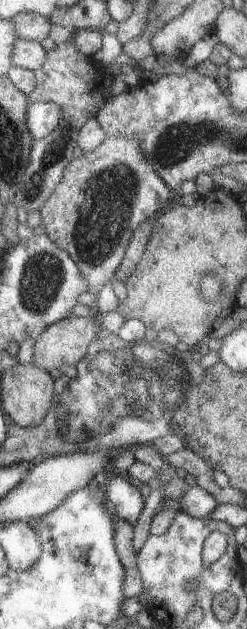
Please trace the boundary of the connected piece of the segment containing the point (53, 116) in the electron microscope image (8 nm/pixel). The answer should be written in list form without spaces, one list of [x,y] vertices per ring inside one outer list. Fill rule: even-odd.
[[[31,100],[28,111],[29,131],[32,138],[40,140],[52,132],[61,119],[62,111],[57,104],[50,101]]]

